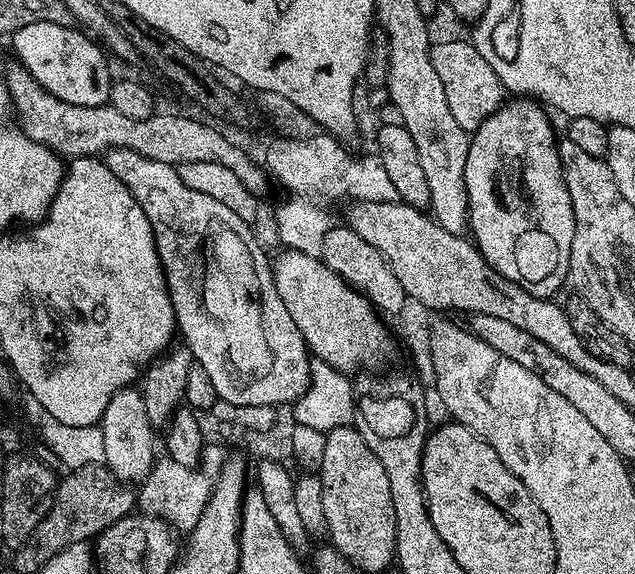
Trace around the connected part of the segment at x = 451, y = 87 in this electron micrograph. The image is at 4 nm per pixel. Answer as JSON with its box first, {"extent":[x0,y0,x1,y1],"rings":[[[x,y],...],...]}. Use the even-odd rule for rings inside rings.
{"extent":[432,39,506,132],"rings":[[[467,39],[433,44],[432,61],[434,71],[442,81],[442,90],[446,90],[450,114],[454,114],[454,122],[458,122],[464,132],[475,132],[478,126],[482,126],[482,122],[486,122],[486,118],[490,118],[490,114],[497,112],[501,104],[505,103],[506,89],[500,83],[499,74]]]}

